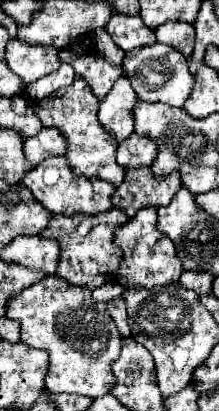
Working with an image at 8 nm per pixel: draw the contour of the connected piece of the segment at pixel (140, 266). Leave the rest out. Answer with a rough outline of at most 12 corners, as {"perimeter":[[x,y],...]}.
{"perimeter":[[157,209],[115,229],[125,289],[169,285],[183,273],[173,243],[157,233]]}

